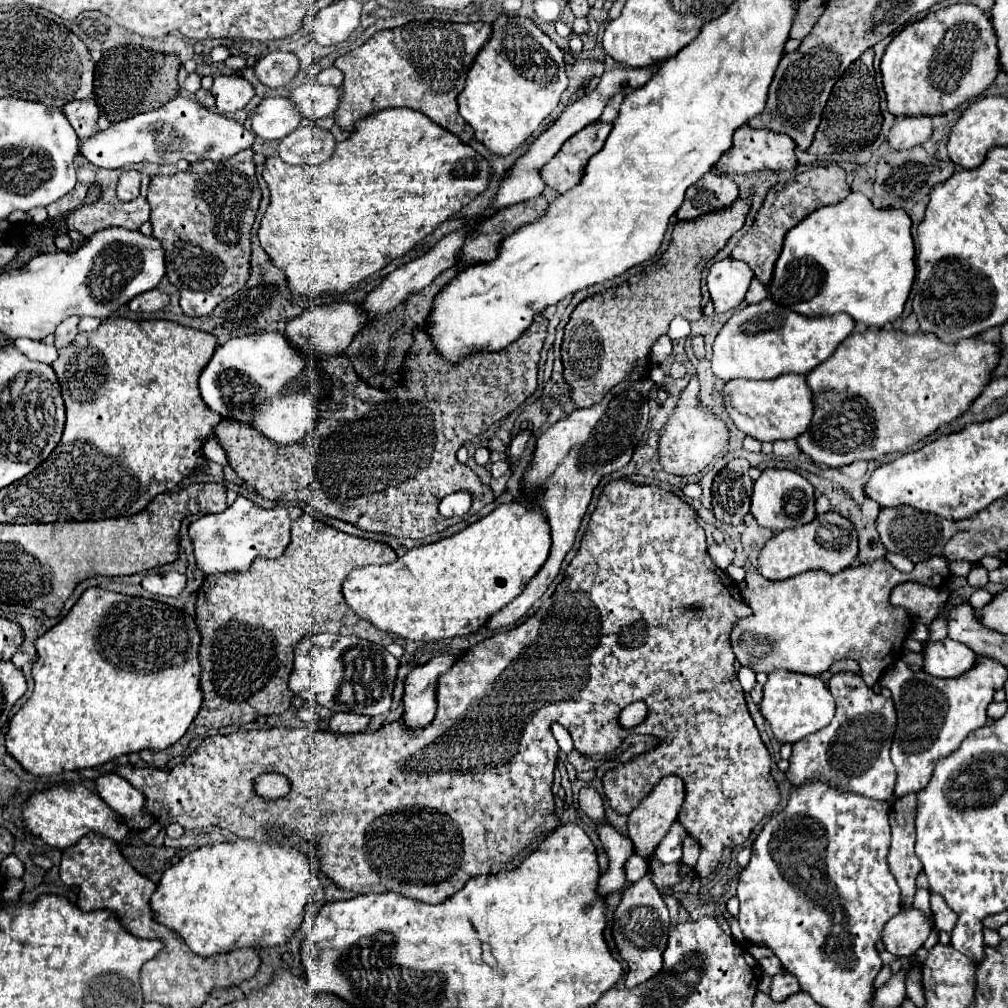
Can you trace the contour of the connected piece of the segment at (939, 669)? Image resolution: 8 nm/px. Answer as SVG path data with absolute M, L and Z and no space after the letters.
M950 637L942 641L928 641L922 649L922 655L922 669L934 677L958 677L968 671L976 661L974 651Z

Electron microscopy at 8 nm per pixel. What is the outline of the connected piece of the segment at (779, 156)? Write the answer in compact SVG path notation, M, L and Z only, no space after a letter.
M740 127L734 133L734 143L730 151L722 155L722 159L714 165L714 169L722 175L732 175L732 173L750 173L750 171L786 171L796 167L796 155L794 155L794 141L788 135L778 135L774 131L758 131L752 127Z

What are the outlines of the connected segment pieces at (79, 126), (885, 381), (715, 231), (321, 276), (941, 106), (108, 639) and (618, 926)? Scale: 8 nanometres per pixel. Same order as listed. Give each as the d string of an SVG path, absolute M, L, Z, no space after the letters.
M84 99L84 101L72 101L68 105L64 105L64 115L70 121L70 125L74 127L76 135L80 139L86 139L90 135L94 135L94 131L98 131L98 107L92 99Z
M870 329L864 333L852 333L848 335L848 339L838 347L838 351L826 359L826 363L820 363L808 377L806 383L810 385L812 393L814 393L814 419L808 427L808 431L804 431L796 443L800 447L802 453L806 453L808 457L812 457L812 461L822 463L826 467L842 467L854 461L876 461L886 453L894 453L894 451L906 451L912 445L916 445L918 441L922 441L924 437L932 435L936 429L940 429L942 425L950 425L952 421L956 421L958 417L962 417L972 405L974 401L982 395L982 391L988 387L988 383L992 381L992 373L998 367L998 361L1002 357L1002 345L1000 343L988 343L984 341L984 347L976 347L976 353L962 353L958 349L958 353L954 353L958 345L956 343L944 343L942 339L938 339L934 333L916 333L916 335L908 335L904 331L884 331L884 329Z
M740 197L740 199L736 199L730 207L726 207L726 209L720 209L720 211L712 211L712 213L706 213L706 215L702 215L702 217L696 217L696 219L692 219L692 221L678 221L676 225L674 225L674 231L672 231L672 241L670 241L670 245L668 245L668 249L662 253L662 257L654 263L654 267L650 267L650 271L648 273L640 273L640 281L634 281L632 279L632 283L630 281L626 281L626 283L622 283L622 285L618 285L618 287L612 287L612 289L606 289L606 291L602 291L602 293L596 293L596 295L592 295L592 297L588 297L588 299L584 299L574 311L572 311L572 315L570 315L570 321L568 321L568 325L566 325L566 329L564 329L564 341L562 341L562 363L564 363L564 379L566 379L566 383L570 385L570 389L572 389L572 397L574 397L574 401L580 405L580 407L592 407L594 403L598 403L598 401L602 401L602 397L616 385L616 383L620 383L620 381L624 381L624 379L644 379L646 377L646 371L648 371L648 367L650 367L650 347L654 345L654 341L660 337L660 335L664 335L666 331L668 331L668 323L676 317L676 315L682 315L684 319L688 319L688 321L696 321L696 319L700 319L702 317L702 295L700 295L700 273L702 273L702 269L704 269L704 265L728 243L728 239L738 231L738 229L742 229L742 225L744 225L744 219L746 219L746 215L748 215L748 211L750 211L750 205L752 205L752 197Z
M390 107L390 109L382 109L374 115L360 119L354 125L354 131L350 133L350 137L346 141L336 143L332 157L328 161L324 161L322 165L288 165L282 159L274 157L274 159L266 161L262 175L264 175L264 181L268 183L268 189L270 189L270 205L264 213L260 229L258 229L260 245L270 255L272 263L276 267L280 267L282 271L286 271L290 291L300 293L300 295L320 297L324 293L344 293L346 289L360 283L368 275L384 269L390 261L404 257L418 241L428 237L440 223L444 223L450 215L458 213L468 201L476 199L490 185L492 167L480 153L476 153L470 145L466 145L458 137L454 137L454 133L450 133L444 127L440 127L438 123L434 123L430 117L426 117L426 115L422 115L414 109L408 109L408 107L404 107L404 109L402 107Z
M956 3L928 17L908 25L900 31L884 51L882 63L882 85L888 99L888 109L896 117L918 117L918 115L944 115L952 109L970 103L970 99L978 99L996 79L1000 73L998 61L998 47L996 47L996 33L992 27L990 17L972 3Z
M90 587L84 591L84 595L78 599L78 603L70 609L70 613L58 625L54 625L50 631L46 631L42 637L38 637L34 645L38 651L38 661L32 667L32 677L34 677L36 685L32 691L32 697L10 719L10 729L6 735L8 753L12 757L16 757L26 771L30 771L34 775L52 775L52 773L62 773L62 771L96 767L96 765L102 765L106 761L112 761L114 757L136 753L142 749L164 751L186 733L186 729L196 719L196 715L202 707L200 663L198 663L200 631L198 631L194 617L190 617L184 609L160 605L160 603L156 603L152 599L144 599L144 597L130 597L130 595L106 591L100 587Z
M646 873L640 881L636 881L632 887L624 891L622 903L614 911L612 935L618 945L620 957L626 965L624 985L628 989L656 977L662 971L662 953L668 943L668 931L670 931L670 911L664 899L660 897L656 885L652 883L650 873Z

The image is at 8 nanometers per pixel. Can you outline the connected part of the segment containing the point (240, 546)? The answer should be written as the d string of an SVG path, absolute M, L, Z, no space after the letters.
M238 495L236 501L222 513L210 513L194 521L188 529L188 535L194 541L194 553L198 567L204 575L210 573L230 573L246 571L254 557L280 557L290 545L290 523L302 515L298 507L274 507L262 509L250 499Z

